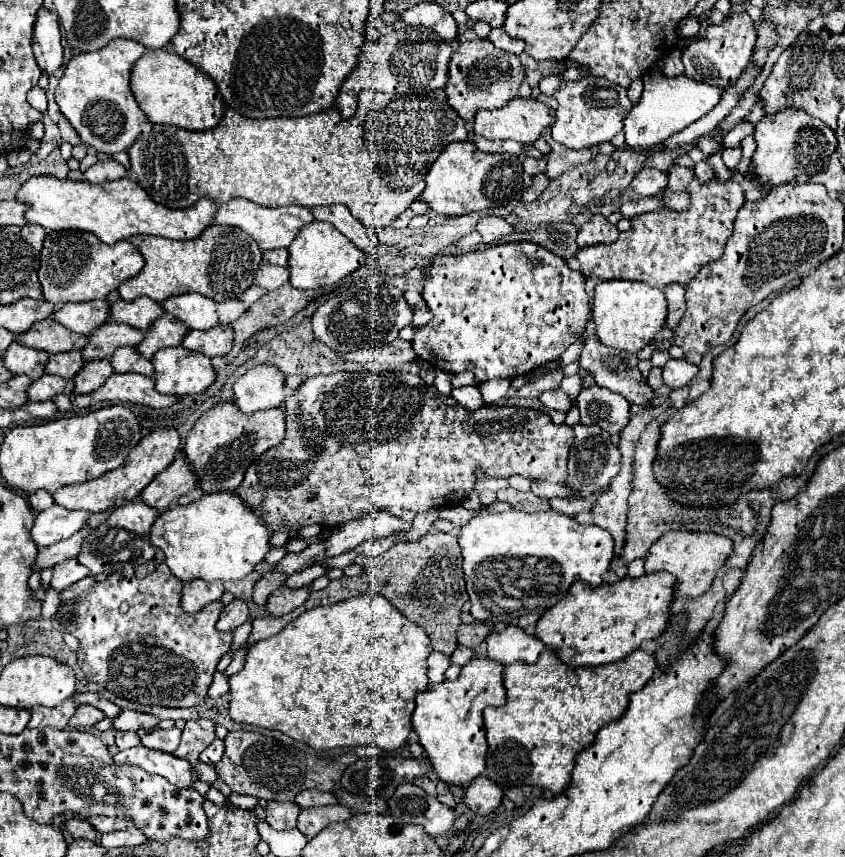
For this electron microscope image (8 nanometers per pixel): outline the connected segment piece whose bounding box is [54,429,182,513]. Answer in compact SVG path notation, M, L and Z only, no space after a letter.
M156 429L150 435L140 439L140 443L126 457L124 465L120 465L118 469L114 469L110 473L104 473L102 477L98 477L94 481L88 481L82 485L66 485L66 487L58 489L58 493L54 495L54 501L60 507L82 509L88 513L102 513L110 507L124 505L124 503L136 499L140 495L140 491L176 459L176 453L180 451L180 447L182 447L180 435L176 429Z

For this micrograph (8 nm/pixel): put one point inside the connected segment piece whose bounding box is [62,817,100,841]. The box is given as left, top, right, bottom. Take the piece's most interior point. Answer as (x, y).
(79, 828)

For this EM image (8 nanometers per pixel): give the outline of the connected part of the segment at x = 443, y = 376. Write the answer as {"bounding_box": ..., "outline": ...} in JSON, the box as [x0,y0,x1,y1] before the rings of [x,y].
{"bounding_box":[434,371,452,395],"outline":[[[436,371],[436,381],[434,381],[434,387],[442,393],[442,395],[450,395],[450,389],[452,389],[452,385],[450,385],[450,373],[446,373],[446,371]]]}

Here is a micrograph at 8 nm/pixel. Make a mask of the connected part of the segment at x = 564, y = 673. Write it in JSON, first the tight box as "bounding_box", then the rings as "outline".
{"bounding_box":[484,649,656,795],"outline":[[[544,649],[538,657],[538,661],[534,665],[522,665],[520,661],[516,663],[510,663],[506,665],[504,669],[504,689],[506,689],[506,705],[504,707],[490,707],[484,711],[484,727],[486,727],[486,737],[488,737],[488,757],[486,757],[486,775],[488,779],[492,779],[496,785],[500,785],[502,789],[504,787],[522,787],[522,785],[532,785],[532,787],[542,787],[542,789],[550,789],[554,795],[562,793],[566,789],[566,785],[570,783],[570,773],[574,769],[574,757],[586,749],[588,745],[592,745],[596,733],[600,731],[600,727],[604,727],[606,723],[610,721],[616,721],[622,717],[622,713],[626,711],[628,707],[628,695],[634,693],[634,691],[640,691],[648,681],[650,677],[654,675],[656,671],[656,659],[654,655],[642,651],[642,649],[636,649],[634,653],[630,653],[628,657],[620,659],[620,661],[614,661],[610,665],[600,665],[600,667],[580,667],[580,669],[570,669],[568,665],[564,665],[562,661],[558,661],[558,655],[552,651],[552,649]]]}

